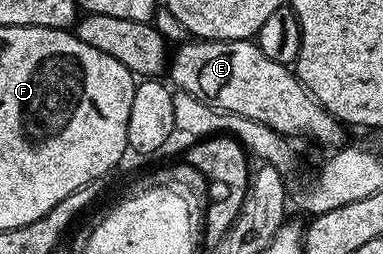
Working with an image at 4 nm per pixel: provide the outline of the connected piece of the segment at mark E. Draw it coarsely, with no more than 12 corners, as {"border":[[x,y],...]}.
{"border":[[247,39],[189,41],[170,83],[279,135],[345,142],[291,66]]}

